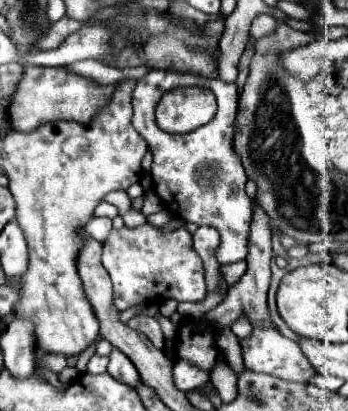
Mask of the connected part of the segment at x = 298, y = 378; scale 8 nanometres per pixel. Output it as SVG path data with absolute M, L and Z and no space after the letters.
M257 326L257 328L253 328L251 336L247 336L245 340L239 338L239 344L241 344L245 368L251 370L251 372L271 374L271 376L281 378L285 382L299 382L299 384L309 384L313 380L313 376L317 376L317 370L311 366L311 362L301 352L301 348L293 340L281 336L271 326Z

